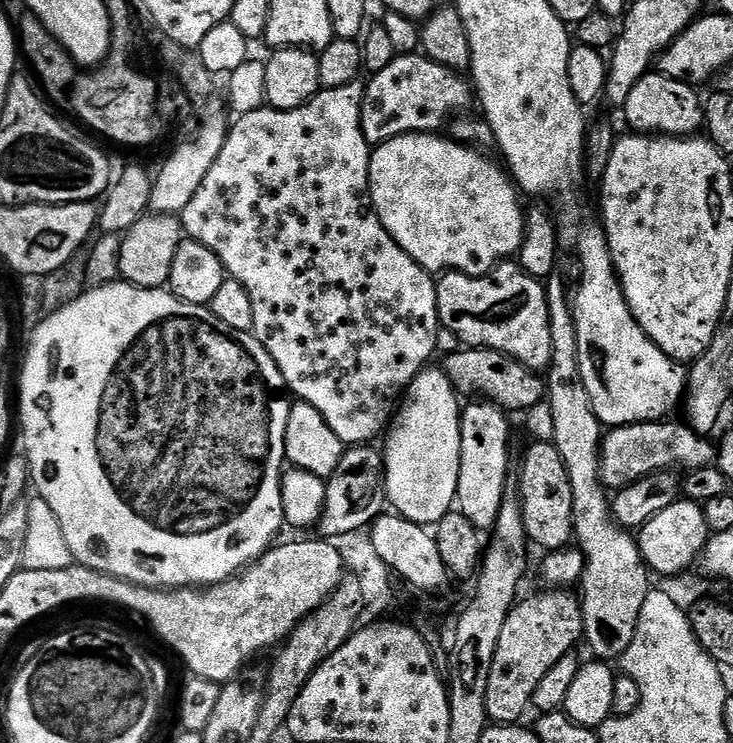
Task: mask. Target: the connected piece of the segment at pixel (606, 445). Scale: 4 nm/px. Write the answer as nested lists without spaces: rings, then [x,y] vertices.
[[[684,422],[668,423],[624,424],[621,428],[611,429],[603,437],[600,445],[600,475],[605,489],[629,488],[631,484],[636,484],[655,472],[710,468],[715,465],[717,445],[713,441],[711,444],[708,436],[699,436]]]

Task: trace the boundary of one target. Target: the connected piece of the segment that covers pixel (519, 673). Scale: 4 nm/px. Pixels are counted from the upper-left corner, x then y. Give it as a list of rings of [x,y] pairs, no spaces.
[[[543,590],[544,592],[536,592],[533,596],[528,596],[525,598],[517,599],[516,603],[513,604],[510,614],[506,618],[506,622],[502,622],[502,635],[498,637],[498,650],[494,654],[494,662],[490,666],[490,682],[488,683],[488,689],[486,690],[486,710],[488,711],[488,719],[493,725],[496,726],[512,726],[524,716],[524,711],[529,711],[532,695],[534,694],[534,689],[538,687],[538,682],[542,682],[542,677],[548,673],[550,666],[554,666],[554,662],[558,662],[558,658],[562,658],[568,652],[573,651],[577,646],[576,643],[581,643],[582,637],[584,635],[584,609],[582,607],[581,601],[576,600],[572,597],[573,593],[568,590]]]

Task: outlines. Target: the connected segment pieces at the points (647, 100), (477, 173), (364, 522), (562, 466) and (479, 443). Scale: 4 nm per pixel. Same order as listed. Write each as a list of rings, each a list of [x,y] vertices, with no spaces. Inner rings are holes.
[[[659,70],[649,71],[638,86],[630,90],[622,115],[628,119],[629,129],[640,134],[663,134],[665,136],[690,136],[704,128],[704,104],[695,87],[681,80],[664,76]]]
[[[411,132],[398,138],[390,138],[390,142],[375,145],[371,149],[372,157],[370,158],[370,178],[368,179],[368,191],[372,193],[372,205],[382,222],[382,226],[428,272],[433,274],[443,274],[445,272],[464,272],[467,276],[484,276],[492,271],[497,264],[503,264],[511,261],[519,253],[522,242],[524,241],[524,222],[526,219],[526,208],[520,205],[522,199],[511,175],[499,163],[492,161],[485,153],[477,152],[475,147],[467,144],[458,144],[451,138],[445,138],[443,135],[433,134],[430,132]]]
[[[352,446],[338,462],[334,474],[327,477],[324,512],[320,515],[318,532],[321,537],[335,538],[359,528],[367,528],[381,515],[386,504],[384,491],[384,461],[379,451],[372,446]]]
[[[529,443],[524,452],[524,461],[520,464],[520,484],[518,495],[522,506],[522,518],[526,526],[526,534],[533,545],[544,548],[545,553],[567,549],[574,540],[574,494],[570,490],[570,474],[566,474],[566,462],[562,462],[562,454],[558,454],[553,443]]]
[[[468,402],[460,414],[460,469],[455,507],[474,526],[491,530],[498,522],[498,510],[502,510],[504,490],[508,480],[508,420],[503,408],[491,402]]]

